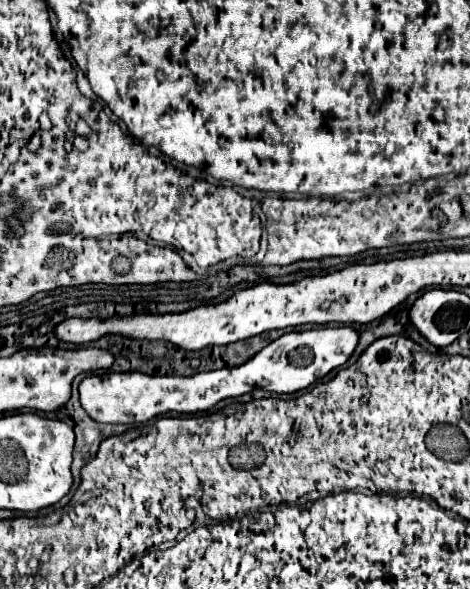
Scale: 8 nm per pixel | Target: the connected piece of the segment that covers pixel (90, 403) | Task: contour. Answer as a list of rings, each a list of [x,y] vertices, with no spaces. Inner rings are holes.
[[[320,327],[306,331],[290,331],[266,345],[244,365],[218,369],[208,373],[196,373],[190,377],[178,375],[146,375],[138,371],[128,373],[106,373],[104,379],[98,375],[86,377],[80,387],[80,405],[98,423],[144,423],[166,411],[196,413],[206,411],[222,399],[238,397],[254,389],[266,389],[272,393],[296,393],[332,369],[346,363],[358,343],[358,331],[352,327]]]

